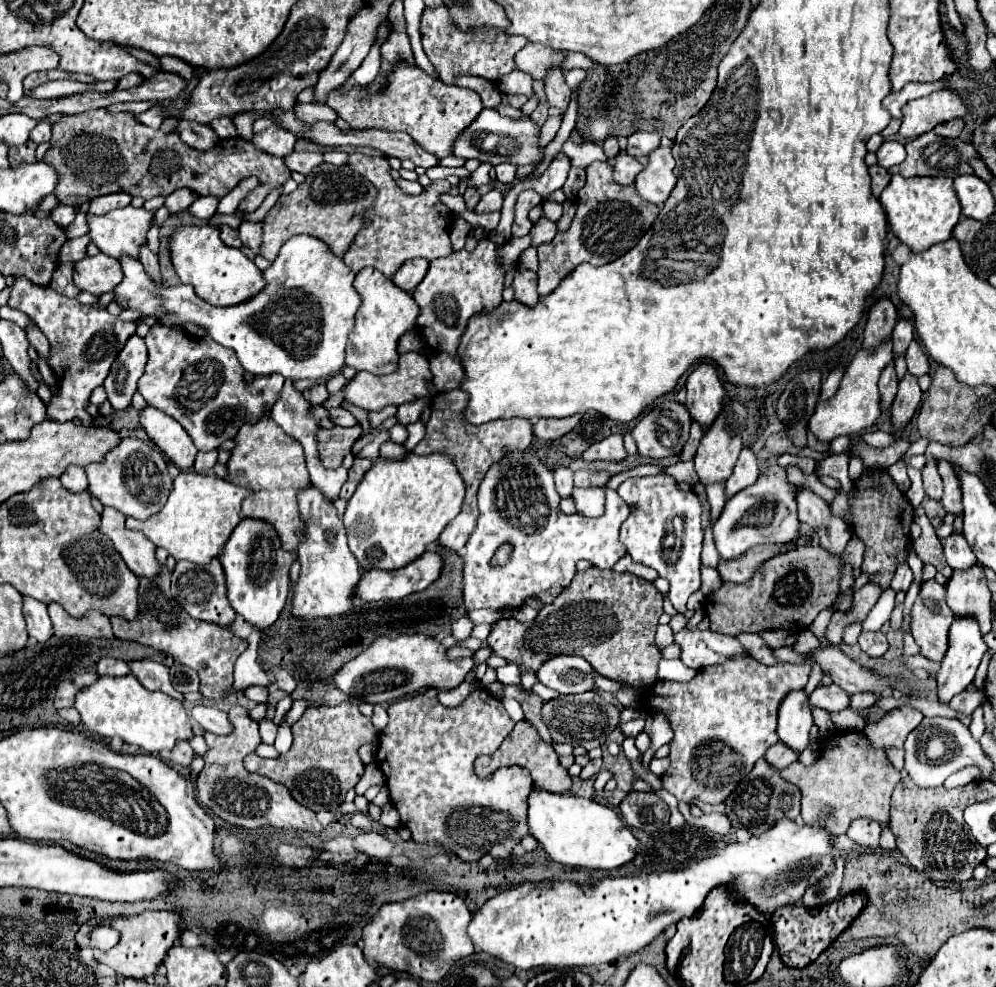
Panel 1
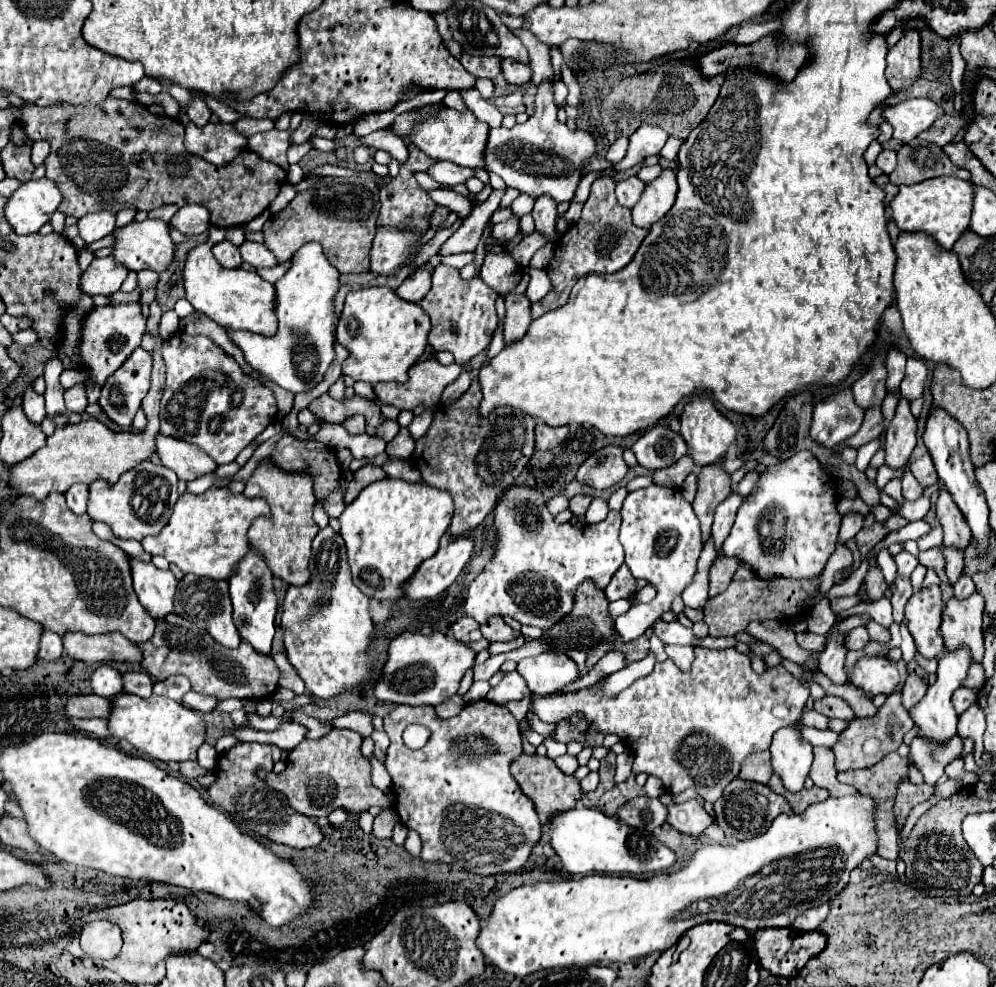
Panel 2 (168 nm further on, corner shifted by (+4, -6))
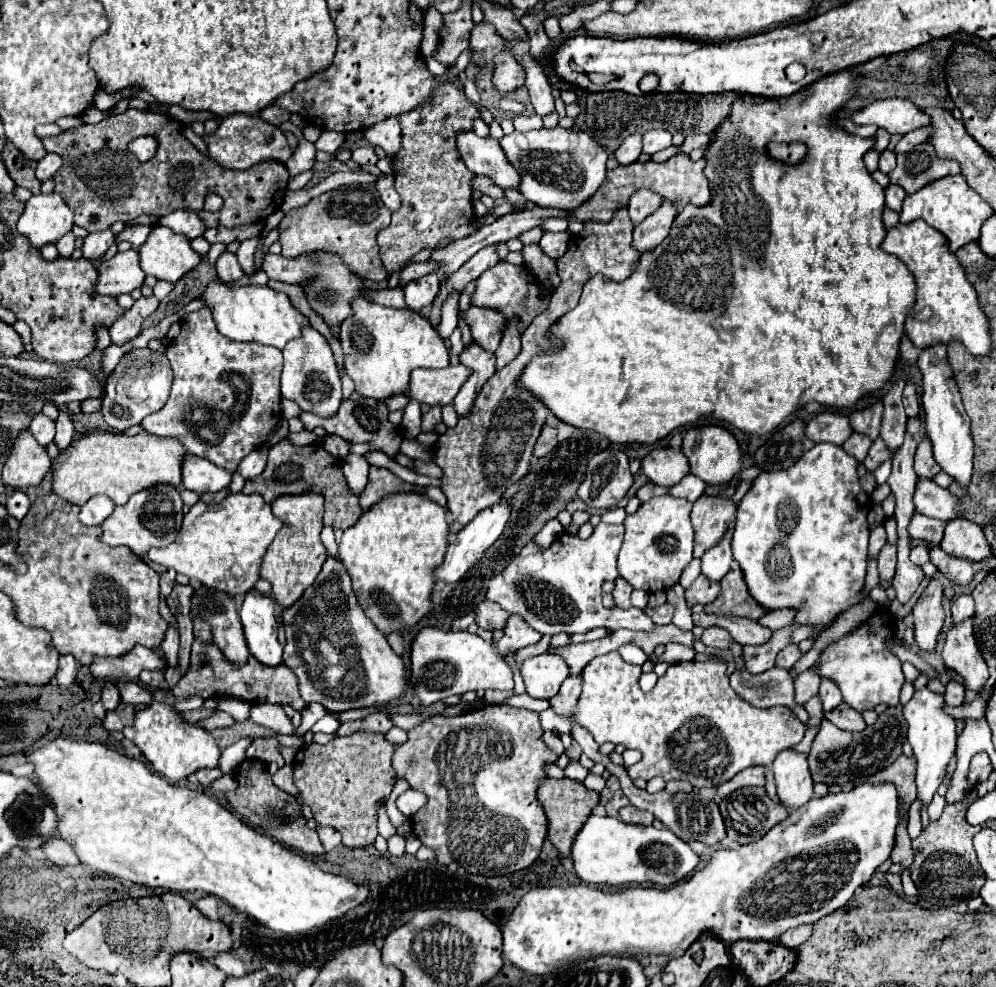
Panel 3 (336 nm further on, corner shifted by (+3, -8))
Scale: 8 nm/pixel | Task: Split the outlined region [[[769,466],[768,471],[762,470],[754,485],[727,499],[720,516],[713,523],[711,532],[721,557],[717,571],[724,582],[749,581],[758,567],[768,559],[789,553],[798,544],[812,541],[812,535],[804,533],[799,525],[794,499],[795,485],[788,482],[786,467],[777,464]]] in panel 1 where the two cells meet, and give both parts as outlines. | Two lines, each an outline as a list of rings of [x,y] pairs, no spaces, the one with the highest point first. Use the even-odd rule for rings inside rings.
[[[777,464],[769,466],[768,471],[762,470],[754,485],[727,499],[720,516],[715,519],[711,532],[721,560],[739,558],[751,547],[763,544],[807,544],[812,541],[812,535],[804,533],[799,525],[794,499],[795,485],[788,482],[786,467]]]
[[[788,542],[781,544],[763,544],[757,547],[751,547],[741,557],[733,560],[721,560],[717,571],[724,582],[744,583],[752,579],[756,574],[758,567],[768,559],[773,559],[776,555],[789,553],[795,550],[797,542]]]

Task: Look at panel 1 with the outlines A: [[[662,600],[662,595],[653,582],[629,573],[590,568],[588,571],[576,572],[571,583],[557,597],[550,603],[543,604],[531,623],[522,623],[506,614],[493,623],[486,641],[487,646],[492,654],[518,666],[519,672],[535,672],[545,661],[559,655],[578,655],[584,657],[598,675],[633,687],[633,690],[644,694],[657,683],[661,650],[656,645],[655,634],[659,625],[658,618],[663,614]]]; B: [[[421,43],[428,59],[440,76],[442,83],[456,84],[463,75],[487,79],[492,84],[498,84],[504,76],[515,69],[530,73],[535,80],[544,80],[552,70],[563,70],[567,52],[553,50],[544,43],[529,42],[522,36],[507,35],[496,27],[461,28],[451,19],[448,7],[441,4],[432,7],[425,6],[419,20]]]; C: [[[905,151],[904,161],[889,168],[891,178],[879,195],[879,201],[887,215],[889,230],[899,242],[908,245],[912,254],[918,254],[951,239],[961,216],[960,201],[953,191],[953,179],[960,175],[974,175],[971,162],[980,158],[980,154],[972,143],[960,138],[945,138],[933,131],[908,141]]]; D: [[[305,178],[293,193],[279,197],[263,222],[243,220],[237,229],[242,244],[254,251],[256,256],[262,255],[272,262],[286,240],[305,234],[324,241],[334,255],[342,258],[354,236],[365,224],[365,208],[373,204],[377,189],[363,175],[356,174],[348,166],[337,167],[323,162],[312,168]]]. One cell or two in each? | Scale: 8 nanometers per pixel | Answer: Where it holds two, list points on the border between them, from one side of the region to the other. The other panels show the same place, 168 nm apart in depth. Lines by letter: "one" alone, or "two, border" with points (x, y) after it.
A: one
B: two, border (528, 41), (514, 57), (516, 68)
C: two, border (891, 174), (898, 173), (904, 177), (940, 175), (952, 180)
D: two, border (263, 222), (258, 247), (259, 253)

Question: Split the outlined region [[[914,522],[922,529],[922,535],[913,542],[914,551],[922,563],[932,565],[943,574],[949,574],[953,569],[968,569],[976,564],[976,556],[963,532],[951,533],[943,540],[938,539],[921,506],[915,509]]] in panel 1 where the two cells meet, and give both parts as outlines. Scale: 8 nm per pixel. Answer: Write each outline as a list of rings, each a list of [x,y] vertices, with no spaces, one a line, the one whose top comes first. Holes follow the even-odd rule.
[[[921,506],[915,509],[914,522],[922,529],[922,535],[913,542],[914,551],[916,551],[916,555],[922,560],[922,563],[932,565],[937,569],[937,572],[943,574],[952,572],[944,556],[943,540],[938,539],[930,519]]]
[[[963,532],[951,533],[943,539],[943,550],[946,563],[953,569],[968,569],[976,564],[974,555]]]

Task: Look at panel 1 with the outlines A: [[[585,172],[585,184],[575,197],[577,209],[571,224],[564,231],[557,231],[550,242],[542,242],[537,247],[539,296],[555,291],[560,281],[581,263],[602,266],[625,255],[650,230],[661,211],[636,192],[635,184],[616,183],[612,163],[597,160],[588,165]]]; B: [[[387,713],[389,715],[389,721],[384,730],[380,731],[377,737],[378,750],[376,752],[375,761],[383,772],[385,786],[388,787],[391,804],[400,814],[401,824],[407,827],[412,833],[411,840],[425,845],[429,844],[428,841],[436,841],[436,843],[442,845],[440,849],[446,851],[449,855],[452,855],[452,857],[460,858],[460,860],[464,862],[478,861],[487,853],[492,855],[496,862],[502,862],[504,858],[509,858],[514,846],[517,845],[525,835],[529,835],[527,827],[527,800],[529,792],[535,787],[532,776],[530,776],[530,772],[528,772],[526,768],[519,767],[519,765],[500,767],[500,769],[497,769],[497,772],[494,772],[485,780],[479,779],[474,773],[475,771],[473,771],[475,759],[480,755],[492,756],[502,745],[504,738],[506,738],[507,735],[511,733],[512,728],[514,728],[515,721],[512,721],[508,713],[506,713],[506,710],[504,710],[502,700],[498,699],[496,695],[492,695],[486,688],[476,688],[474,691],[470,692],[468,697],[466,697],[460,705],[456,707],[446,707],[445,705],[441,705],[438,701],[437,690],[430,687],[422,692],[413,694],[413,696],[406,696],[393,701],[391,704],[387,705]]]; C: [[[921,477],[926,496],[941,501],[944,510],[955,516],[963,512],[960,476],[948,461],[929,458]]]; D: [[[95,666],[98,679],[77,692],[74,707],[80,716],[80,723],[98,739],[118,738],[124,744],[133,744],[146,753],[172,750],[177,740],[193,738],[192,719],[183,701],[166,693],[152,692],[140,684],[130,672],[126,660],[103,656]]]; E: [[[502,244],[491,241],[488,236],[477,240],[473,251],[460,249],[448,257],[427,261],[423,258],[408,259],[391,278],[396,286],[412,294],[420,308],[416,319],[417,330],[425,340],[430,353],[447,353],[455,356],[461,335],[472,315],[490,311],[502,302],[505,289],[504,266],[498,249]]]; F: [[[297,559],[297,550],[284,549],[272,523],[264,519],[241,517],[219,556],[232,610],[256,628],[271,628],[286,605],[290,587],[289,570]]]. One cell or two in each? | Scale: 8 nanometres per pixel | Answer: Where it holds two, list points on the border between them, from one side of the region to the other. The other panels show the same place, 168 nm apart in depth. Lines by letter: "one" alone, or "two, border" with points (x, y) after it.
A: one
B: one
C: two, border (937, 460), (936, 470), (943, 488), (941, 500)
D: two, border (130, 672), (120, 676), (110, 674), (100, 674), (98, 676)
E: two, border (429, 261), (427, 271), (414, 287), (412, 293)
F: one

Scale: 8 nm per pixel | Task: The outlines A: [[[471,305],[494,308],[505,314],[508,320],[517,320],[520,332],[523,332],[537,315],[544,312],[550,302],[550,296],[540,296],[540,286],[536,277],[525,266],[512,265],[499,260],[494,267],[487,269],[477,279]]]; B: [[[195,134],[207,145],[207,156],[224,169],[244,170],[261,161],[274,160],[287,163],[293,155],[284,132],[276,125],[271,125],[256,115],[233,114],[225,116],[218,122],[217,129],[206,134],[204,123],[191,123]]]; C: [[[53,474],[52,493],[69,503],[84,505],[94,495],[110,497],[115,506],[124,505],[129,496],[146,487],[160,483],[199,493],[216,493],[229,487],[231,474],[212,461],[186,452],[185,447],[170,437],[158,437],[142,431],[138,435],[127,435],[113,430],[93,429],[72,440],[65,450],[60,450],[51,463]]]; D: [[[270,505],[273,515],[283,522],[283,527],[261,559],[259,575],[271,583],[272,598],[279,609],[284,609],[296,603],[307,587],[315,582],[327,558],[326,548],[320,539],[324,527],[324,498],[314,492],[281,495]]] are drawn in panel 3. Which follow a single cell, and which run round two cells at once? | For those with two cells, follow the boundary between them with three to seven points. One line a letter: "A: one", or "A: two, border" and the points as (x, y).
A: one
B: one
C: two, border (185, 451), (180, 466), (180, 482), (182, 487)
D: one

